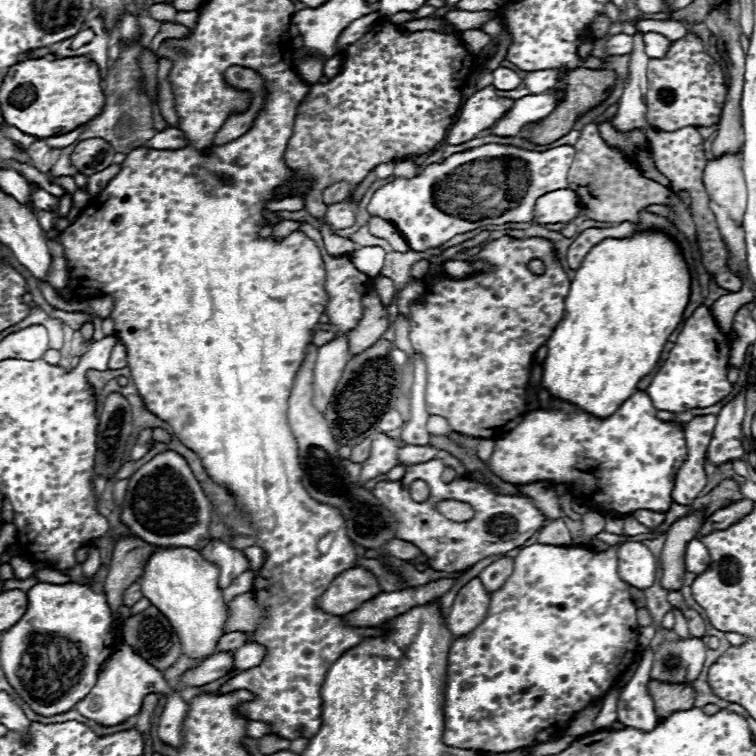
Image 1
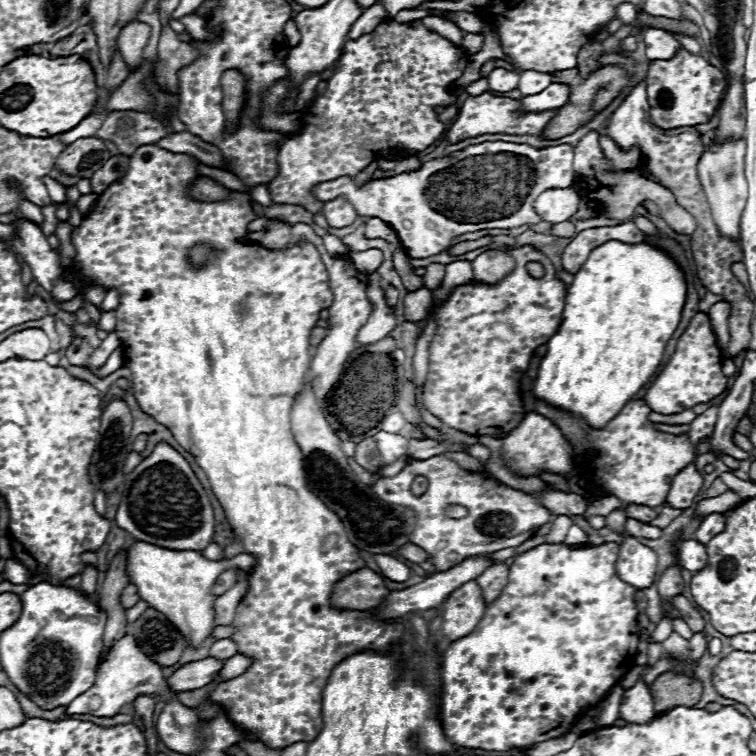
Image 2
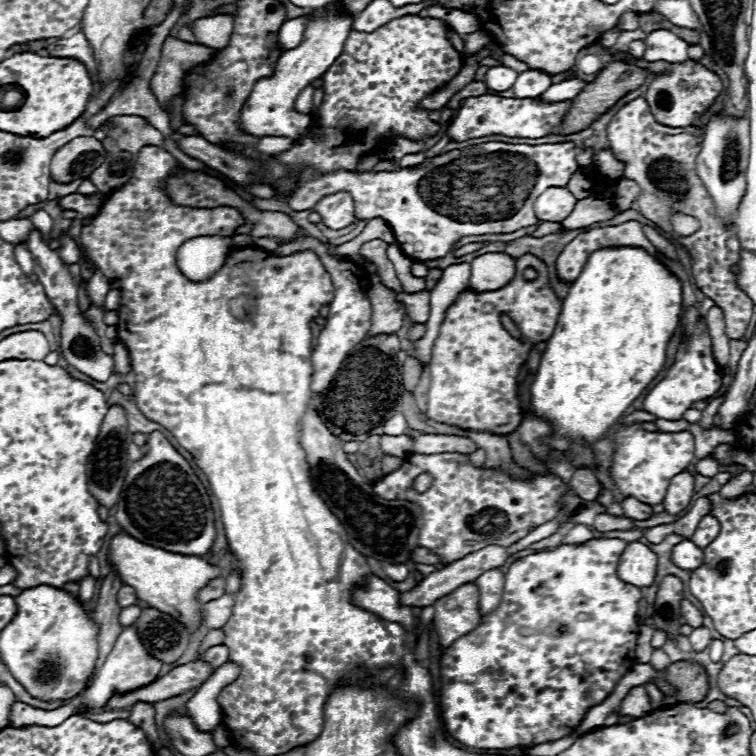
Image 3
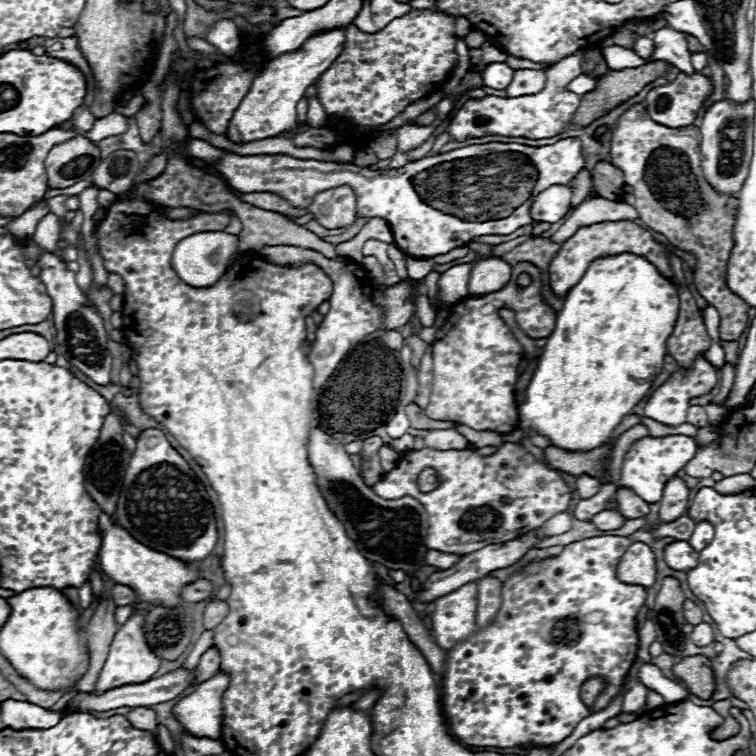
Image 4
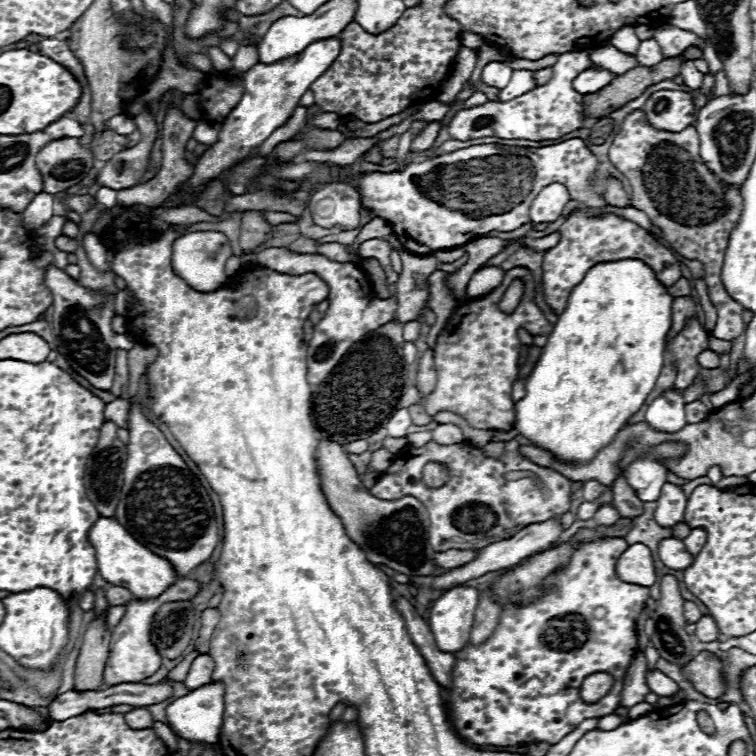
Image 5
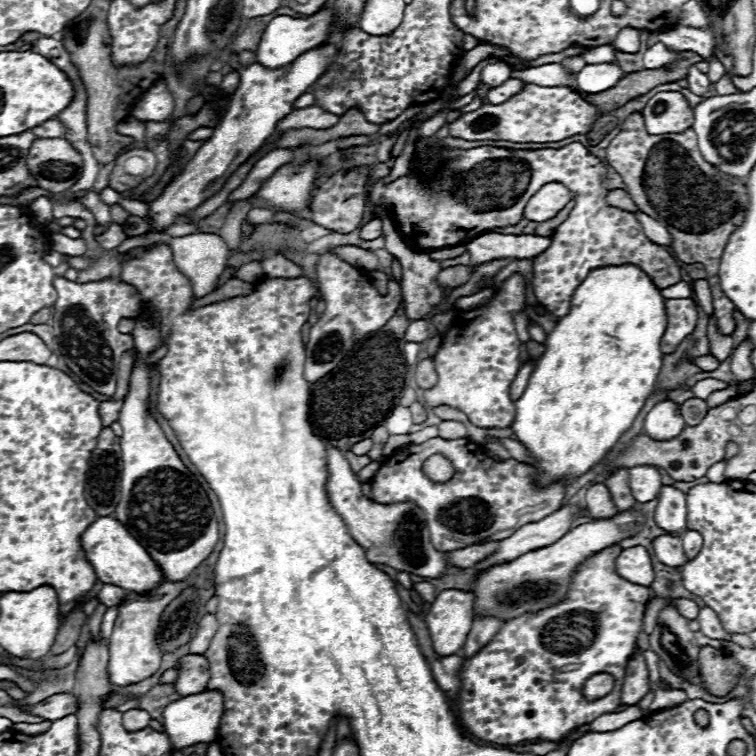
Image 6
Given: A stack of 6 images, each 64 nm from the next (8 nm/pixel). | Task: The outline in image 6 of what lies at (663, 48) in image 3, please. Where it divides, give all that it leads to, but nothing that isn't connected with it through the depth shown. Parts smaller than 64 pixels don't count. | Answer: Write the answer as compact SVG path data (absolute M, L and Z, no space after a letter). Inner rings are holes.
M670 26L662 32L656 32L656 36L670 50L676 50L676 52L692 50L705 60L709 60L714 51L714 36L706 28L704 30L692 30L686 26ZM604 44L604 46L596 46L596 48L590 48L584 52L584 60L588 64L604 64L604 62L618 62L616 60L616 54L614 54L614 48L610 44ZM694 68L688 70L686 82L688 82L688 88L690 88L694 94L698 94L698 96L704 96L704 92L706 92L708 86L710 86L708 76L706 76L704 72L700 72L700 70L694 70Z

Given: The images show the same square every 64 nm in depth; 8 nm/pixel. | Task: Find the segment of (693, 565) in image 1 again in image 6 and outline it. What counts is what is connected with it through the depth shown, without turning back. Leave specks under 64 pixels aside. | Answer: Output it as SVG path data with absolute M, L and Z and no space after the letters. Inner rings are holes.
M670 534L658 536L654 540L654 552L656 552L656 558L670 568L678 568L678 566L684 566L688 562L678 536L670 536Z

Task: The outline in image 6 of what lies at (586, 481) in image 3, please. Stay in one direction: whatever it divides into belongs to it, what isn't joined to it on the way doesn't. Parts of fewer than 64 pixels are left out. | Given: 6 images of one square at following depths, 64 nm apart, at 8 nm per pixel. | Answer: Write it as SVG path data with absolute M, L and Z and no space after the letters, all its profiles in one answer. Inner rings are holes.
M594 484L588 488L586 506L588 506L592 518L612 518L618 514L618 510L610 498L610 492L604 484Z

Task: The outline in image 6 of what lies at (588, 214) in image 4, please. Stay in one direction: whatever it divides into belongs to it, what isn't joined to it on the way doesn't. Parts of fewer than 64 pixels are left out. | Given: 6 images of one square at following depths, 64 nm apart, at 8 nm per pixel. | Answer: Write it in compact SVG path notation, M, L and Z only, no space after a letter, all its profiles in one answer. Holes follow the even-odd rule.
M632 212L632 214L644 226L644 232L648 234L648 238L652 238L652 242L656 242L660 246L670 246L670 234L668 234L668 230L664 230L664 226L660 226L656 220L652 220L644 212ZM496 232L482 234L466 244L470 254L470 266L478 266L482 262L490 262L496 258L534 258L544 252L552 244L552 236L504 236Z

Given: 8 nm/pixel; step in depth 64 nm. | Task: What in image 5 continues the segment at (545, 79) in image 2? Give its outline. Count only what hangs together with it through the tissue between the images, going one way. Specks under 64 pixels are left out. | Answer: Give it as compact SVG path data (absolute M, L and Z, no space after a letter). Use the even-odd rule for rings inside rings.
M514 70L512 80L508 82L506 88L500 90L498 100L512 100L516 96L522 96L530 90L536 88L536 80L534 80L534 72L532 70Z

